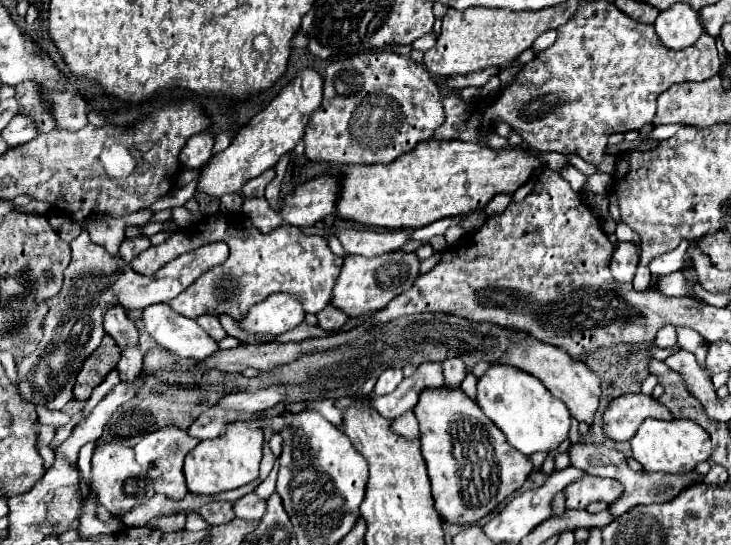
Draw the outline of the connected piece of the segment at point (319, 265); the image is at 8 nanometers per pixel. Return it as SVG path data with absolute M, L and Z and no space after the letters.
M214 213L190 227L174 231L166 243L152 245L150 249L142 251L130 265L136 273L154 275L162 265L170 263L172 257L214 241L226 243L230 247L230 257L222 265L208 269L184 293L172 299L170 307L184 317L198 319L200 315L230 315L234 321L242 321L252 305L280 291L302 299L302 305L308 313L318 313L328 305L344 263L342 257L330 251L324 237L304 235L298 227L292 227L286 221L282 221L282 225L272 233L264 235L248 217Z

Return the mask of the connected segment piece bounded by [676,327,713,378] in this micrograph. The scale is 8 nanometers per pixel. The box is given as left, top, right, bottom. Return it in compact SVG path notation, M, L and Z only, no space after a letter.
M687 327L676 328L677 343L682 349L693 353L698 361L698 364L702 367L704 373L712 378L712 372L708 371L705 367L706 353L708 346L705 344L704 338L693 329Z

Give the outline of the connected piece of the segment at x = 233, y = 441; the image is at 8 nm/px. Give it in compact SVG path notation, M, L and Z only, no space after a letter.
M242 421L228 425L226 435L222 437L200 441L184 459L184 475L186 475L188 491L196 495L216 495L222 491L238 489L258 479L262 443L264 443L264 435L260 433L260 429L254 429Z

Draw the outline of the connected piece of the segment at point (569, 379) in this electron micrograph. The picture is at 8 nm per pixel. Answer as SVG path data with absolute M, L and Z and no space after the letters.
M522 333L522 343L524 343L526 351L518 351L516 347L510 347L504 355L504 363L512 365L512 367L518 367L518 369L538 377L554 397L560 397L566 403L570 415L576 421L588 423L588 427L592 427L594 413L596 413L598 401L600 401L600 379L582 361L574 361L560 347L542 343L534 337L530 337L528 333Z

